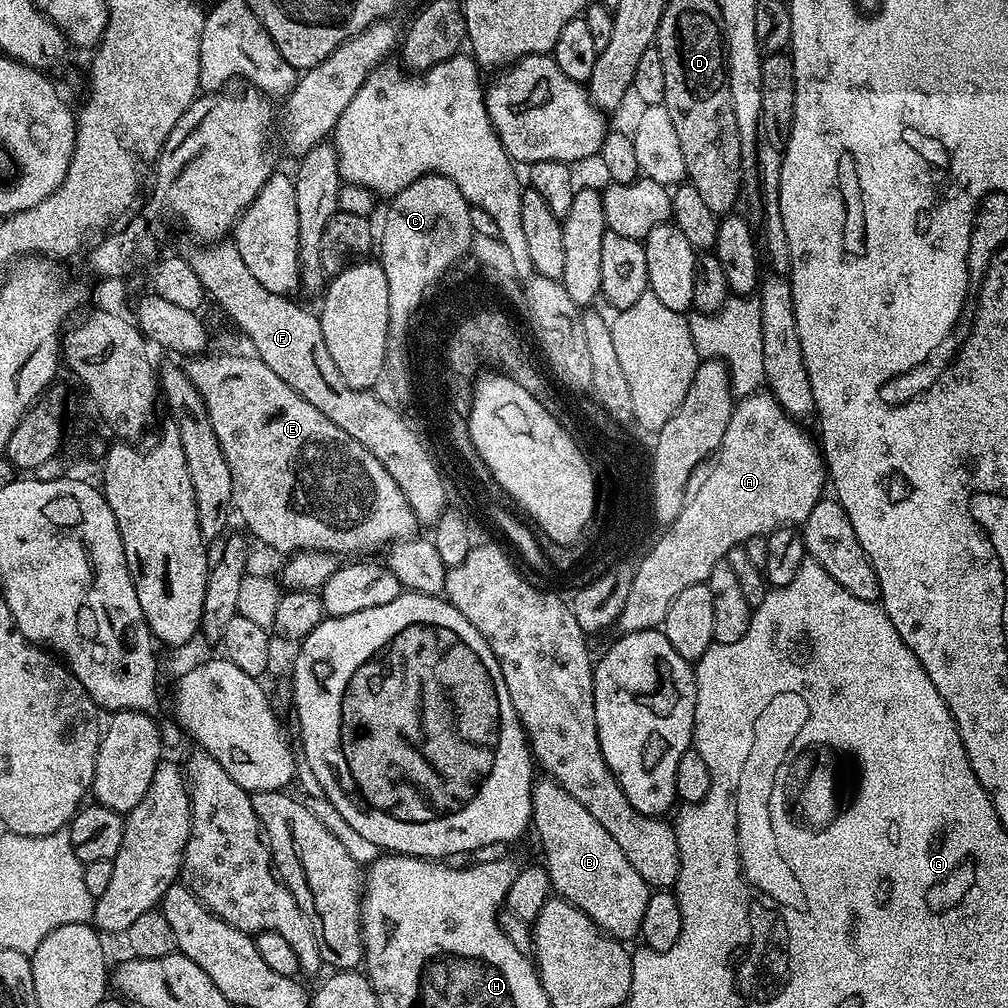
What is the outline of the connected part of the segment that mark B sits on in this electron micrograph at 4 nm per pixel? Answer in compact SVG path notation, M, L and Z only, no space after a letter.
M551 778L537 779L532 786L532 822L531 827L536 828L536 836L540 839L540 848L544 851L543 863L548 869L548 877L552 883L552 892L559 899L570 902L582 914L589 916L591 920L607 932L609 936L616 937L621 942L628 942L628 939L639 937L642 926L642 914L646 914L646 902L650 895L650 889L646 881L640 877L638 870L626 862L626 854L598 826L598 822L590 815L590 810L582 806L582 802L577 802L557 780Z

